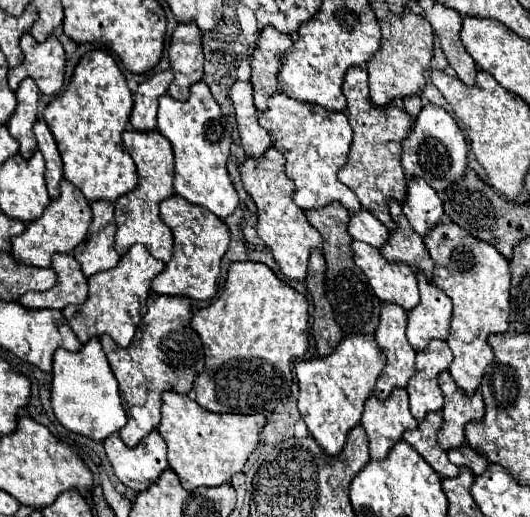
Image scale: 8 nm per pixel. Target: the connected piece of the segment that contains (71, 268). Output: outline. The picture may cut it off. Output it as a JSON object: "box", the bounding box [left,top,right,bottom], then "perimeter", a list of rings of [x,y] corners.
{"box":[19,253,87,309],"perimeter":[[[55,253],[53,271],[57,273],[57,283],[47,293],[27,293],[19,303],[27,309],[63,309],[65,305],[81,305],[87,299],[87,279],[81,273],[79,263],[73,255]]]}

